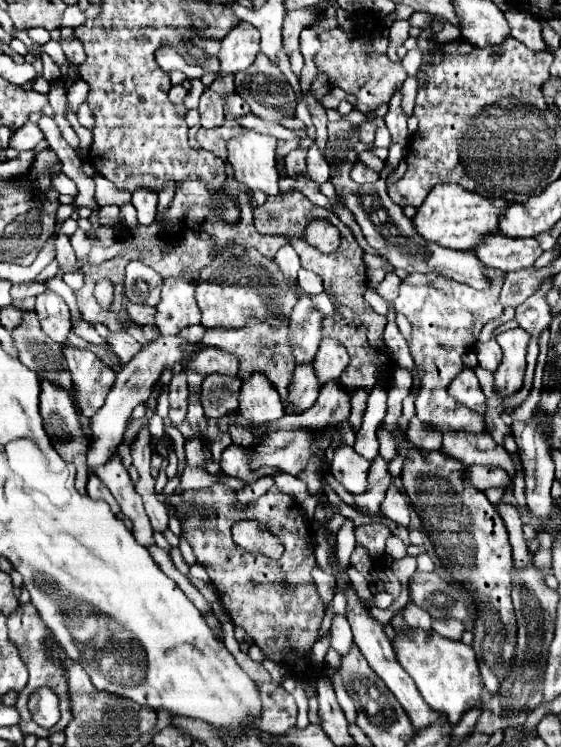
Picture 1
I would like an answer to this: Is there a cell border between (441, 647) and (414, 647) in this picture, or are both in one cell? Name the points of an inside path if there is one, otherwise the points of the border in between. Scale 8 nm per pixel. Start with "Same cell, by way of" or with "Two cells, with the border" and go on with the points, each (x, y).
Same cell, by way of (439, 643)

